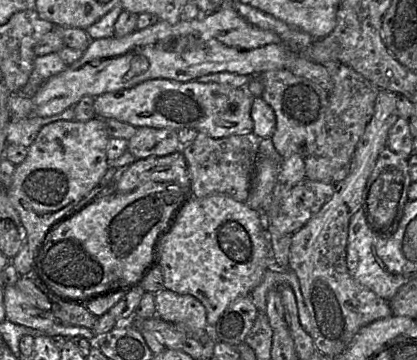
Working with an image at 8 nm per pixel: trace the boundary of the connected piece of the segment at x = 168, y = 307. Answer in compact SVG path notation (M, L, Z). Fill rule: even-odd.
M163 289L154 294L156 316L165 322L183 324L192 331L206 329L206 309L195 297Z

